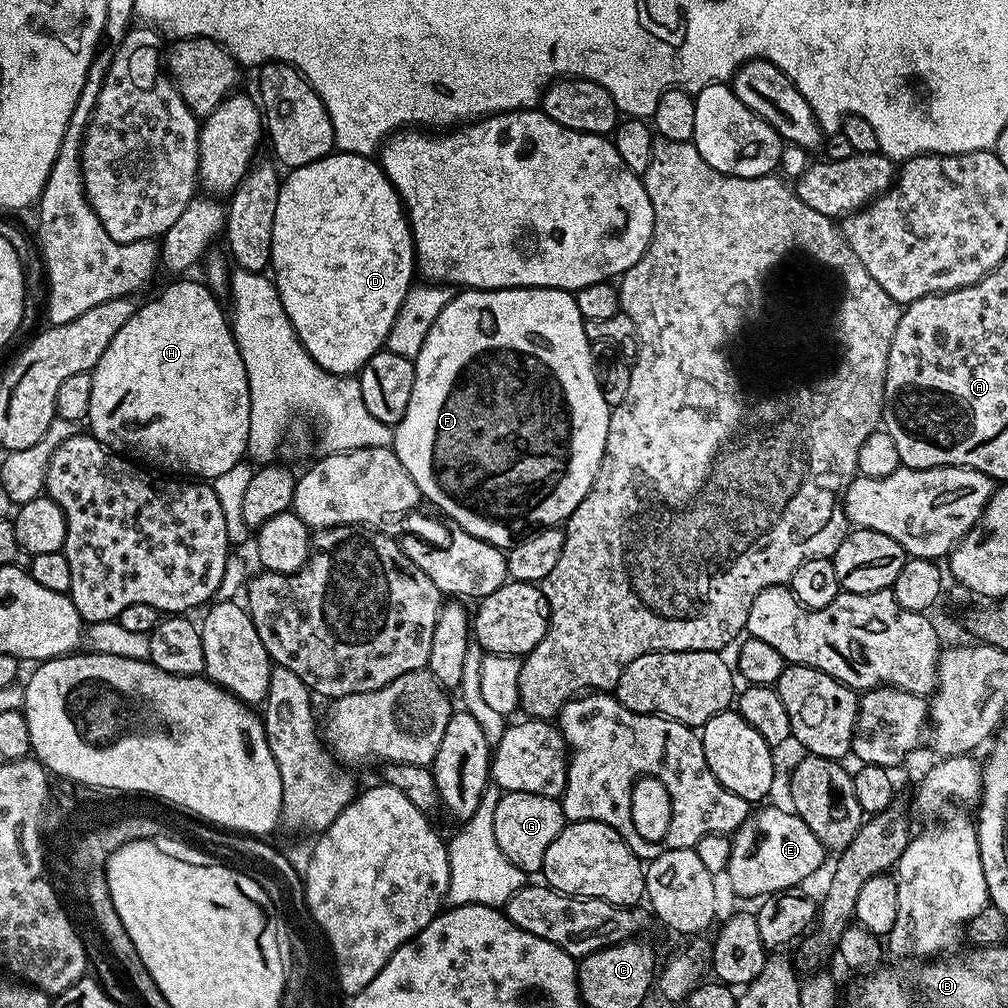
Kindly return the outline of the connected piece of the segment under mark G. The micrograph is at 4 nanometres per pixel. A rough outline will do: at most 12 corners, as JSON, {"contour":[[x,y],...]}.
{"contour":[[504,792],[494,810],[502,854],[543,869],[565,827],[555,796]]}

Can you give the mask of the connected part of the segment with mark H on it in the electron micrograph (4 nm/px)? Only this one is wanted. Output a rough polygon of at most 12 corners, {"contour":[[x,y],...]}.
{"contour":[[166,285],[91,371],[109,450],[211,482],[250,390],[217,293]]}

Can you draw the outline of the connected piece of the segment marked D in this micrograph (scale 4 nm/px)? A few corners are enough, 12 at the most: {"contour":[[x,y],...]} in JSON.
{"contour":[[372,156],[291,169],[270,265],[339,376],[414,284],[404,203]]}

